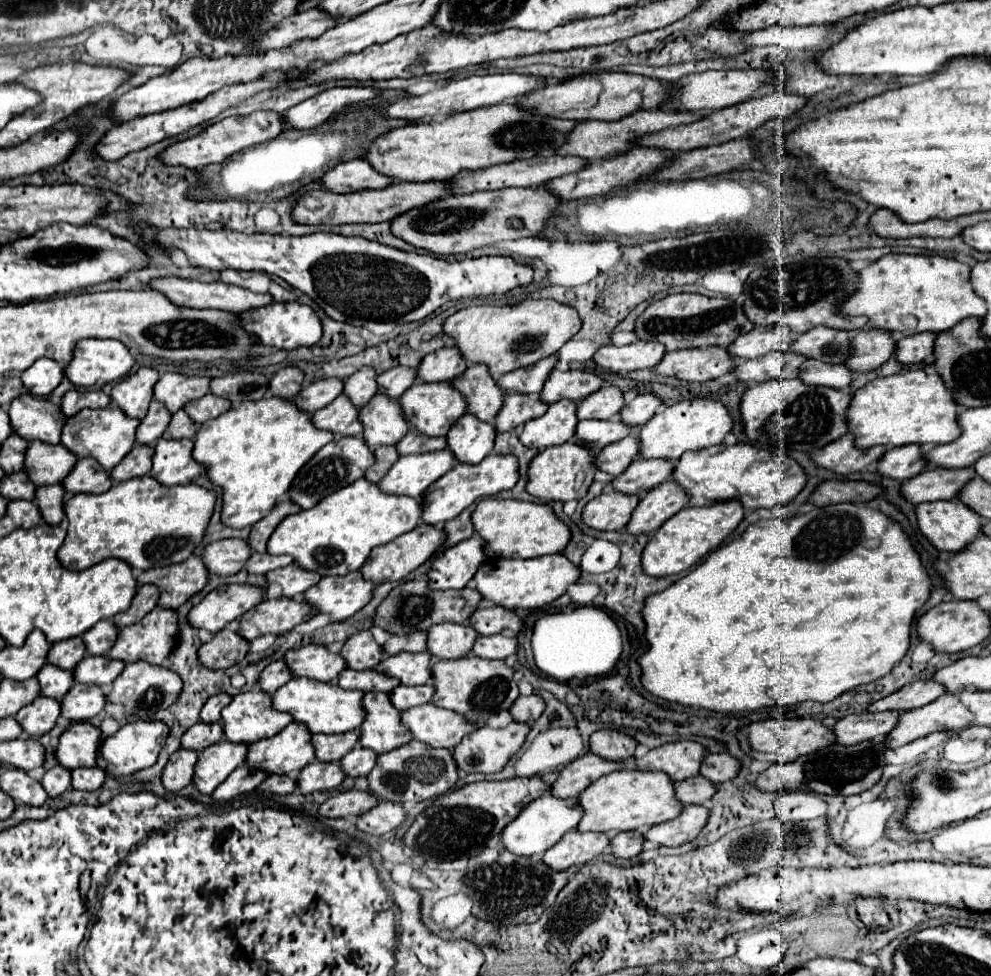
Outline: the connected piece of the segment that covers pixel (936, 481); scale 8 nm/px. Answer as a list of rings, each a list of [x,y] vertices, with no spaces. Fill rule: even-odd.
[[[927,468],[915,478],[901,484],[901,496],[911,504],[953,500],[959,490],[975,476],[973,468],[963,470],[933,470]]]

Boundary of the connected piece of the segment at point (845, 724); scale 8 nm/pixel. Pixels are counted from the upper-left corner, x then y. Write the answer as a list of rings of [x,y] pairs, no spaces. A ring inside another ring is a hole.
[[[863,712],[863,714],[851,714],[833,724],[835,744],[851,746],[859,744],[863,740],[881,740],[887,736],[899,720],[899,712]]]

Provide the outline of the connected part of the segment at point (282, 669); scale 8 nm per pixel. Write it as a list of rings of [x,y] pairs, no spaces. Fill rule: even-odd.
[[[283,660],[271,662],[261,674],[259,674],[259,688],[267,694],[273,694],[277,688],[281,688],[285,682],[289,682],[293,676]]]

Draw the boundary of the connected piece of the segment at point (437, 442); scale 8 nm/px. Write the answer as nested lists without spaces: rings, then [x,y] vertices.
[[[409,430],[405,434],[405,438],[401,438],[395,448],[399,450],[399,456],[407,456],[407,454],[425,454],[425,452],[435,452],[435,450],[443,450],[447,448],[447,440],[445,438],[427,438],[415,430]]]

